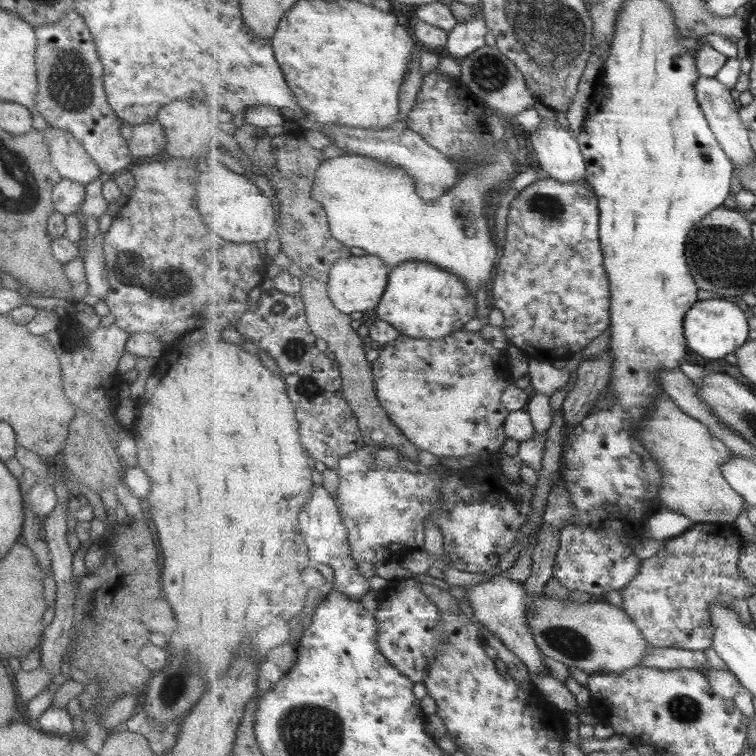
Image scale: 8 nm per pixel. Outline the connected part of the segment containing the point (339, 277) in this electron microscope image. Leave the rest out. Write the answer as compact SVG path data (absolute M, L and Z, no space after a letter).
M362 255L351 256L340 259L330 272L328 282L328 293L332 301L341 312L351 314L351 312L362 312L366 310L376 310L385 294L389 282L391 268L381 261L379 256Z

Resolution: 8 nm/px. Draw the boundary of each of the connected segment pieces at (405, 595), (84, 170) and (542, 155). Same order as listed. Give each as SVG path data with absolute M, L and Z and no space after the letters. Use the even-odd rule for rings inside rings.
M413 579L391 581L383 589L383 596L387 595L388 587L391 587L393 600L381 598L379 610L376 611L381 652L414 683L423 683L428 678L430 660L434 659L436 652L446 641L444 632L440 632L442 612L435 602L430 601L420 584Z
M47 124L41 133L47 143L52 166L61 179L86 185L102 173L69 131L59 131Z
M556 120L541 123L539 131L530 133L530 142L546 178L554 178L565 183L587 181L587 163L580 149L578 137L573 132L561 128Z

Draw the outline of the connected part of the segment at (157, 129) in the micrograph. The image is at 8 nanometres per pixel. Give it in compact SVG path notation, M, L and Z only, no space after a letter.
M157 122L132 126L132 137L127 141L133 160L155 158L164 150L166 143L163 128Z

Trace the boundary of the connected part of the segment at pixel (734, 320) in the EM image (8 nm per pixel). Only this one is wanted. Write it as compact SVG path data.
M715 297L697 301L688 312L684 322L688 348L709 360L721 360L735 354L750 339L750 324L747 314L735 302Z

